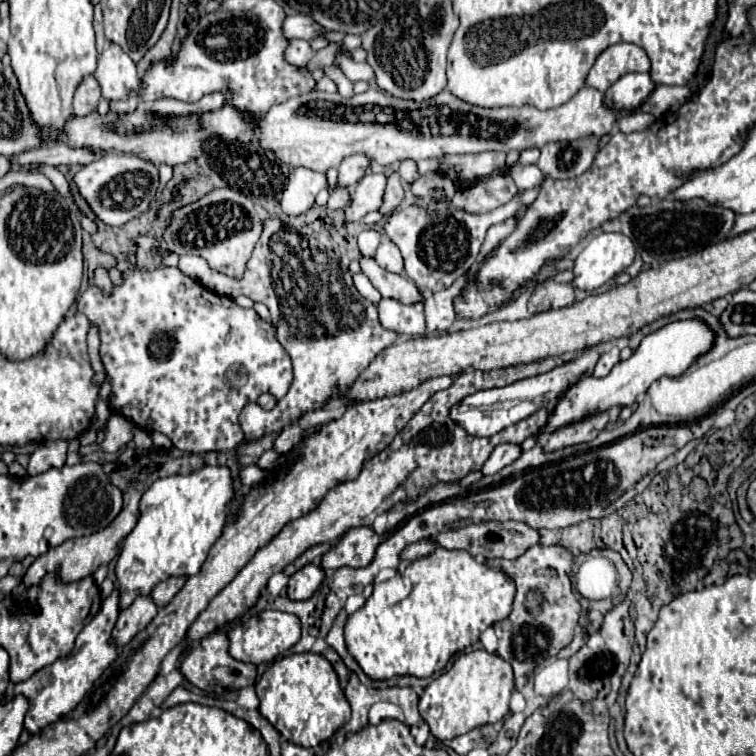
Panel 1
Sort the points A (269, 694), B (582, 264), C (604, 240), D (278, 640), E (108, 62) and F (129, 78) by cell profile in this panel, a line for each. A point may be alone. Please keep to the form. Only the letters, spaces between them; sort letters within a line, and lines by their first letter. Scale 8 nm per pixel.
A
B C
D
E F

